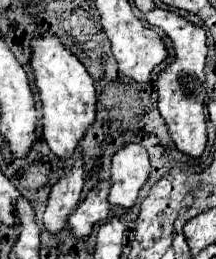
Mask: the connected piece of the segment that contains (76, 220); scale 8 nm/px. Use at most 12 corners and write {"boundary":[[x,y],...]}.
{"boundary":[[99,182],[69,216],[73,238],[87,240],[109,216],[111,184]]}

